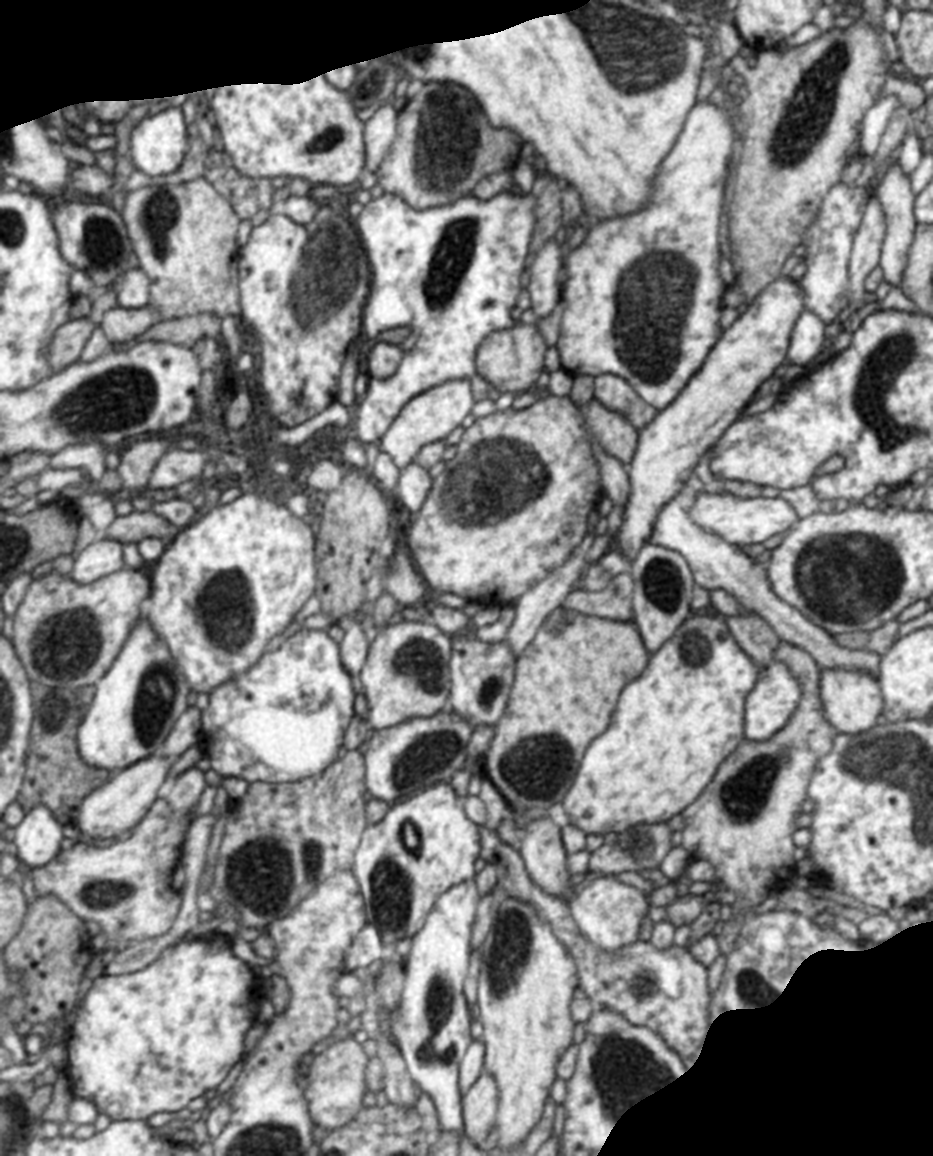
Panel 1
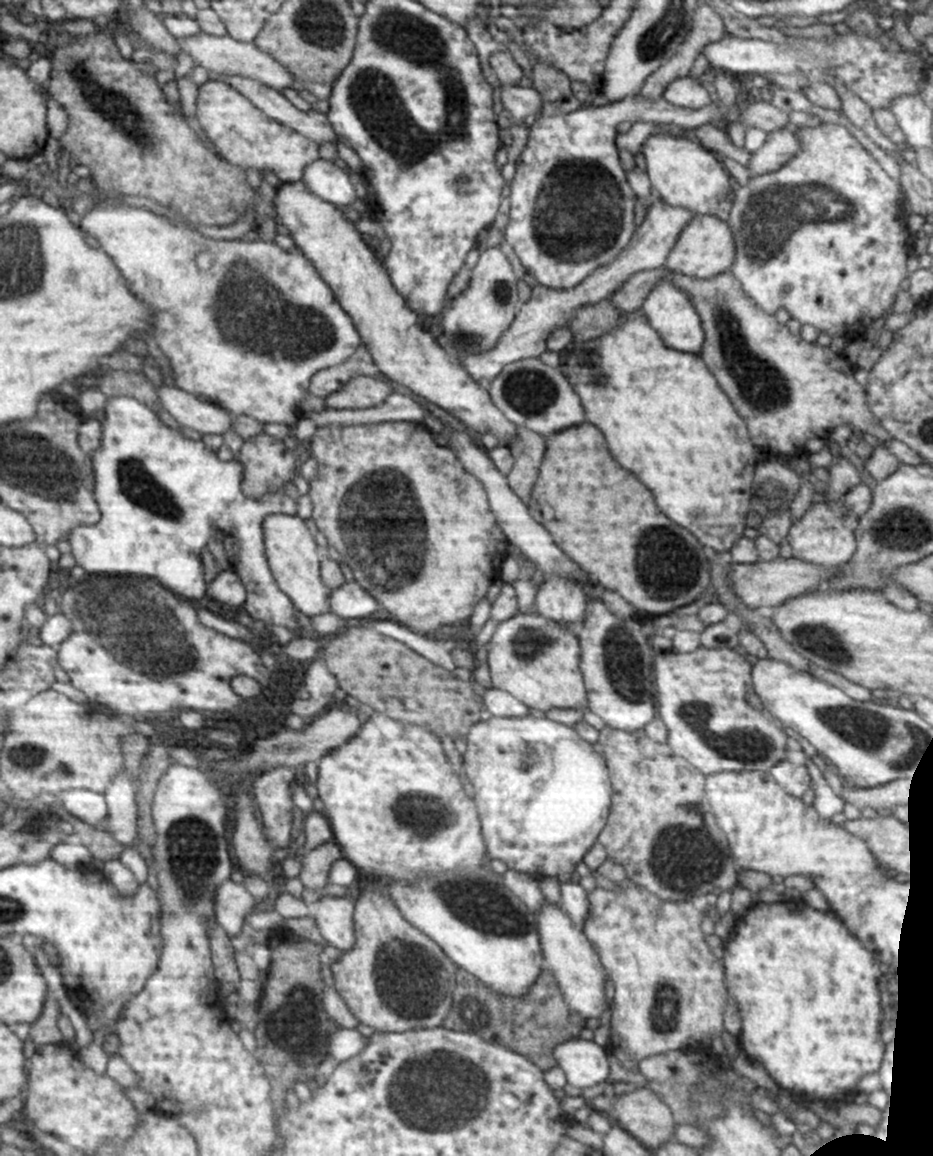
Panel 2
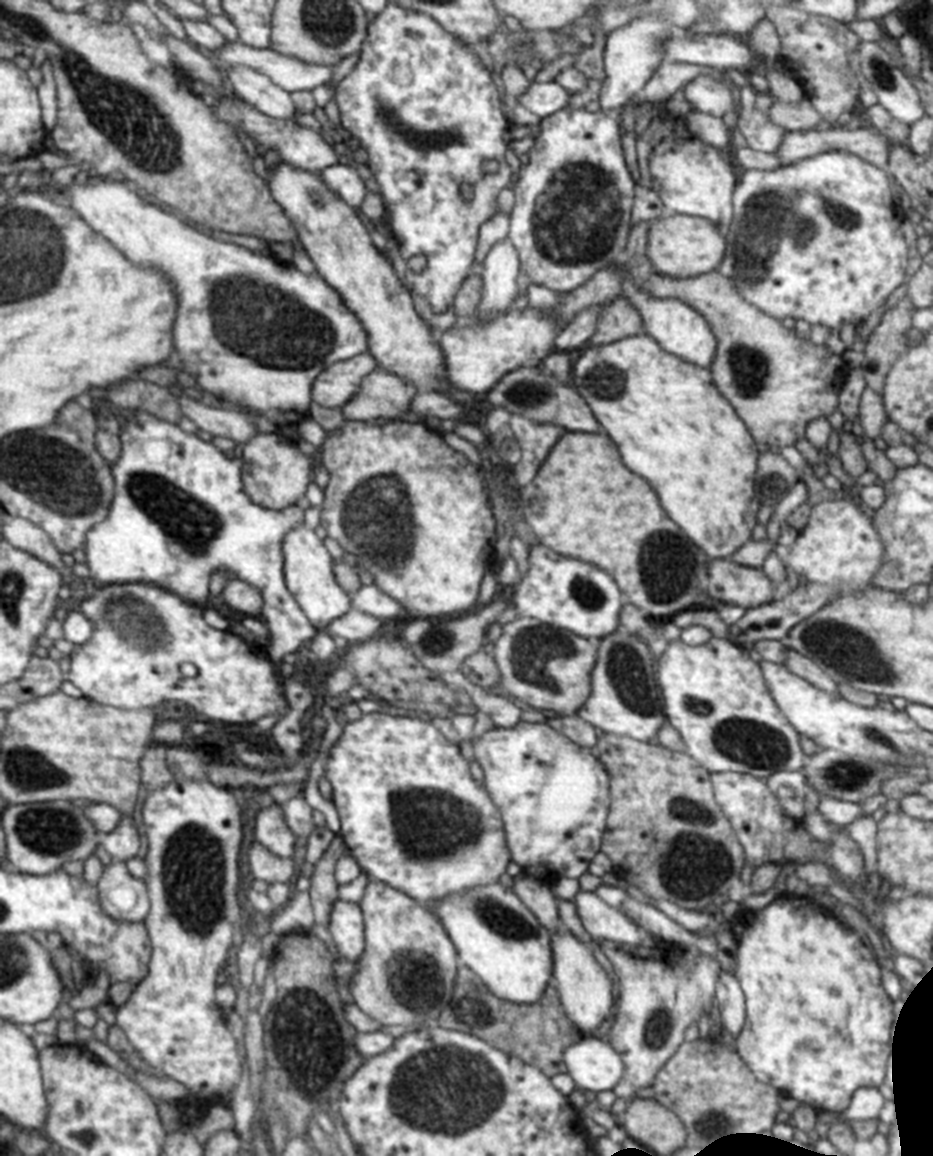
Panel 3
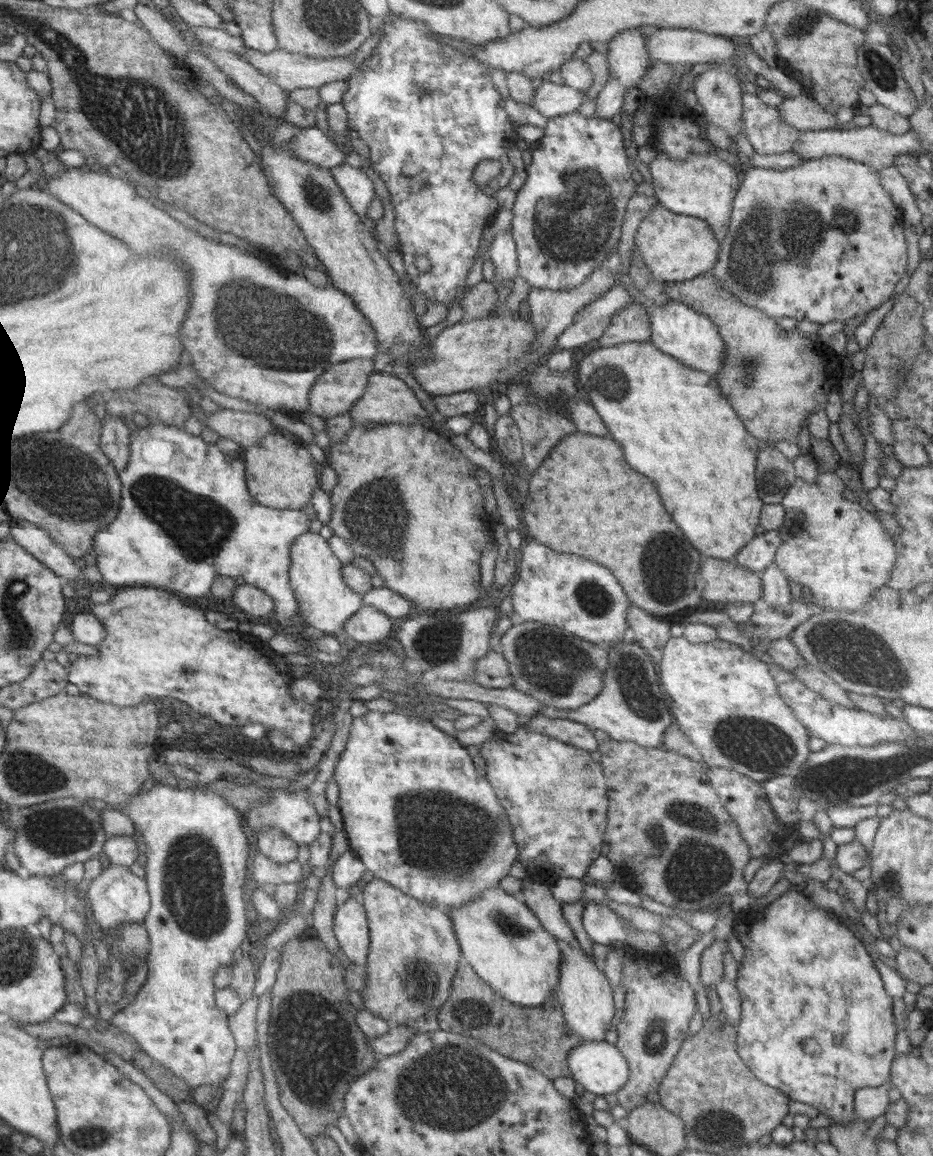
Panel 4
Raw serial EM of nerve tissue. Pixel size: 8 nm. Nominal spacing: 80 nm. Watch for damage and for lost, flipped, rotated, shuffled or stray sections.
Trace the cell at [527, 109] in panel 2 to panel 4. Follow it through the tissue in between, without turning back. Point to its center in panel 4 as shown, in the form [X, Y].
[551, 100]

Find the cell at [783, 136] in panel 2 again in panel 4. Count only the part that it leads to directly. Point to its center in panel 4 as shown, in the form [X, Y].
[879, 149]

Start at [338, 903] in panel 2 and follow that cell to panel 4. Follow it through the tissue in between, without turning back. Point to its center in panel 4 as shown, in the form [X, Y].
[352, 926]

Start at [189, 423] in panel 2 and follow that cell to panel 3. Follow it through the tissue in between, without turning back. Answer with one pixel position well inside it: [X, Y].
[239, 427]

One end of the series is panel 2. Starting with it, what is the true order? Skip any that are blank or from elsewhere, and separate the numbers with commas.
2, 1, 3, 4

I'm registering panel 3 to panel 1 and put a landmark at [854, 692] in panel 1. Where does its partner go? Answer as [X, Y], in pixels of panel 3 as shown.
[690, 241]

